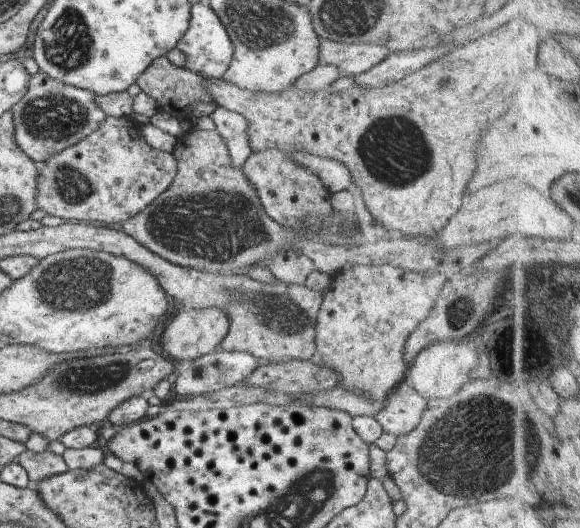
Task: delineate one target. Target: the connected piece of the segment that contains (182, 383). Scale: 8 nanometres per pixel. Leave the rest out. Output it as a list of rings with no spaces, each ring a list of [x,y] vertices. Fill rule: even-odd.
[[[217,347],[210,354],[201,355],[193,361],[182,364],[175,373],[172,388],[177,395],[185,396],[213,393],[231,385],[239,385],[256,367],[257,361],[252,355],[245,352],[226,352]]]

